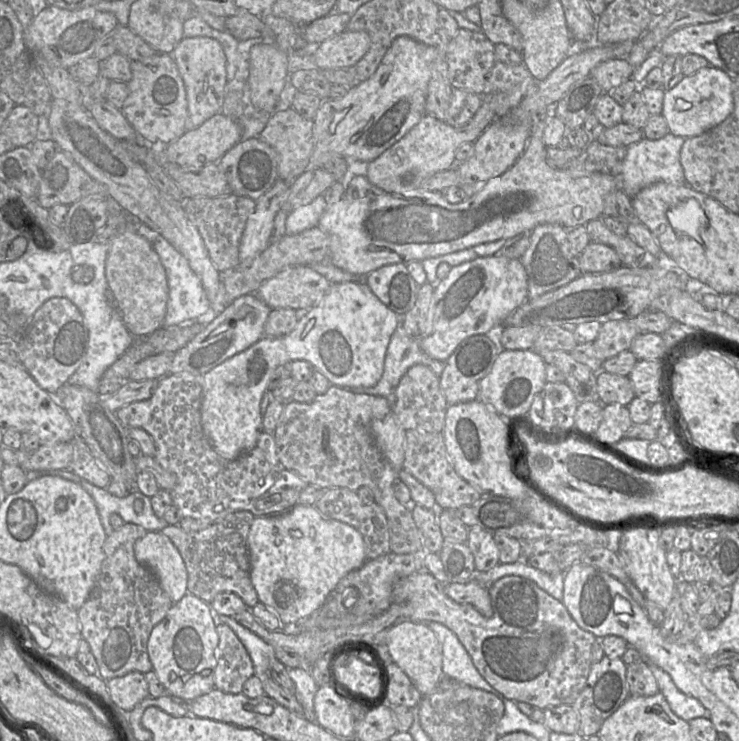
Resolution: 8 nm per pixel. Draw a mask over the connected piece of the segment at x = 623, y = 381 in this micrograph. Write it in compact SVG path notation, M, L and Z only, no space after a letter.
M601 370L596 374L596 380L599 402L602 405L620 404L628 406L636 397L628 377Z

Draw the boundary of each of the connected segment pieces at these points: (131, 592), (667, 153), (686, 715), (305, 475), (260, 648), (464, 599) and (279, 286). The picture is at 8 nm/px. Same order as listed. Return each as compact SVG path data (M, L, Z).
M124 523L107 536L100 574L89 597L77 611L82 638L90 645L98 665L98 675L105 680L125 676L132 671L145 674L153 670L148 639L154 626L175 603L156 576L135 557L135 542L147 532L139 525Z
M669 132L659 140L649 140L644 137L639 142L629 145L622 165L619 188L632 199L639 191L657 182L686 184L680 162L680 152L685 139Z
M651 663L648 666L657 681L659 692L679 718L687 722L695 718L710 719L710 711L696 698L681 692L667 672Z
M330 386L325 394L317 395L311 403L289 401L273 433L277 455L283 466L298 475L308 484L321 488L348 488L357 492L361 487L368 487L375 496L387 517L390 533L390 549L395 554L424 552L424 543L417 528L410 505L401 504L394 494L393 482L398 472L376 445L372 434L372 424L391 413L387 398L354 393L338 386Z
M216 615L218 617L218 625L220 623L229 625L244 644L252 659L254 674L258 678L268 676L270 660L276 657L273 647L254 632L238 623L235 618L226 615Z
M477 581L467 583L450 582L443 585L445 593L453 601L459 604L470 604L485 617L493 615L488 586Z
M292 266L263 282L255 294L271 309L293 309L303 313L316 306L331 286L332 283L310 266Z

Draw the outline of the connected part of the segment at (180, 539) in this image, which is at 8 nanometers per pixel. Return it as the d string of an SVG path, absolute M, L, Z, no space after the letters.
M236 511L207 528L186 532L179 525L168 525L161 533L167 536L180 552L188 572L188 592L211 603L222 592L234 592L247 607L253 608L259 597L250 577L248 535L254 521L249 511Z

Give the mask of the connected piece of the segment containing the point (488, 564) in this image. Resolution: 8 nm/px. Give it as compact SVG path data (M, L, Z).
M479 527L469 528L467 546L474 556L477 571L487 572L500 563L493 536L487 531Z

